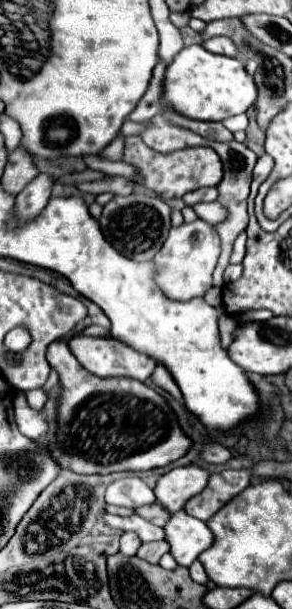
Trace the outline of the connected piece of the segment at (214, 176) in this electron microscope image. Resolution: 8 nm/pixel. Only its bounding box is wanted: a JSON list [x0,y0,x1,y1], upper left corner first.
[124,136,224,200]

